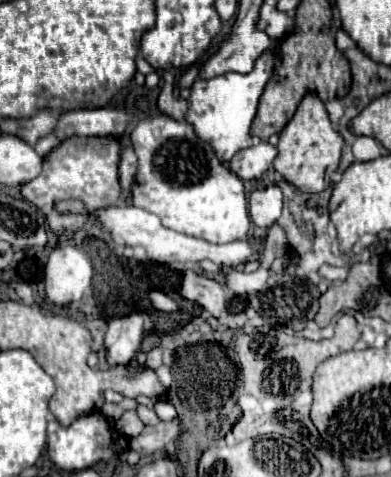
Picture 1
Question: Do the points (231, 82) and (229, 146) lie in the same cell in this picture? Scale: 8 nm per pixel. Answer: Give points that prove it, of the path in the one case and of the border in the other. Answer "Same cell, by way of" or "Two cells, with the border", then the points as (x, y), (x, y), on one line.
Same cell, by way of (233, 114)

